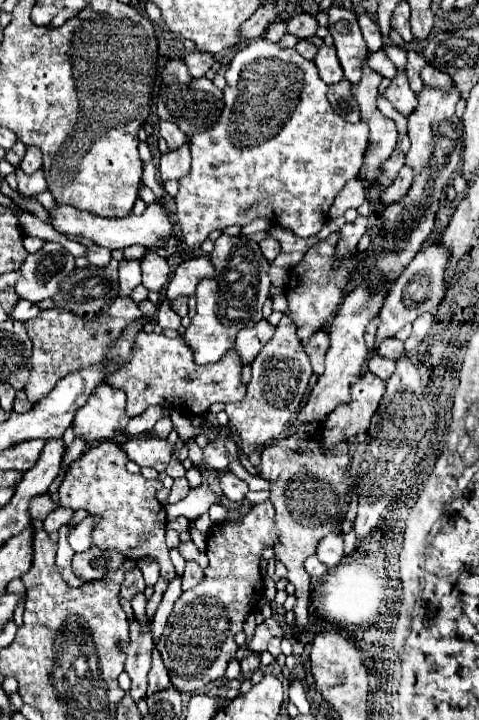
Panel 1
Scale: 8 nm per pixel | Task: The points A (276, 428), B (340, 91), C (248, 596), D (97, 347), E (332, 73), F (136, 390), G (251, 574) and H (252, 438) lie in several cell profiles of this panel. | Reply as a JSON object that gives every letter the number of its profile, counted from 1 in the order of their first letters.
{"A":1,"B":2,"C":3,"D":4,"E":5,"F":6,"G":3,"H":1}

